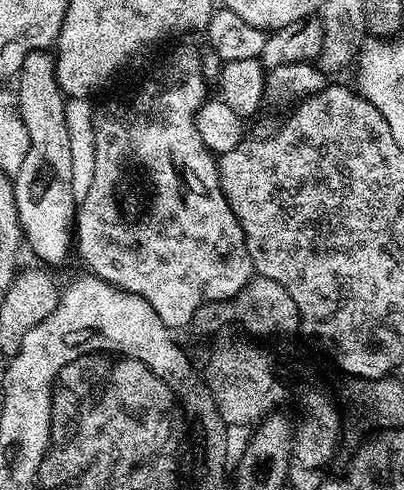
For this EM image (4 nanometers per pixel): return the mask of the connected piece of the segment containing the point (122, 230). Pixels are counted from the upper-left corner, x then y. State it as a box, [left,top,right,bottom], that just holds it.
[74,47,254,329]

